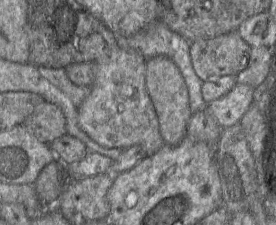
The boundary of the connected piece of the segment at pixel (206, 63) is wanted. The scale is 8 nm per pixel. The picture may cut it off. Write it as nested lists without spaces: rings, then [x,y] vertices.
[[[237,31],[190,42],[192,66],[203,82],[221,76],[236,76],[247,68],[251,48]]]

